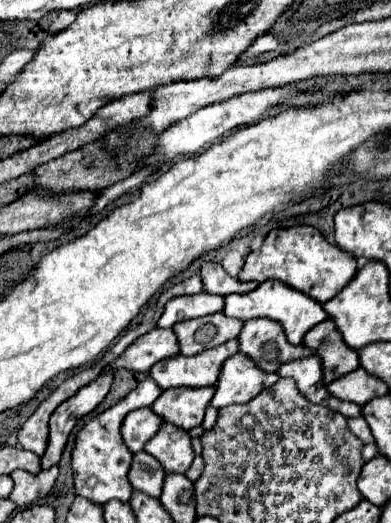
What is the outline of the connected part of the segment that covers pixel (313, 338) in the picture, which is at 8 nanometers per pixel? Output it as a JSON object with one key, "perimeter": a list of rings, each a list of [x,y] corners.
{"perimeter":[[[324,320],[322,324],[316,324],[302,342],[306,348],[314,350],[322,360],[324,370],[324,384],[330,384],[332,380],[356,370],[360,366],[358,352],[348,348],[338,334],[332,320]]]}

